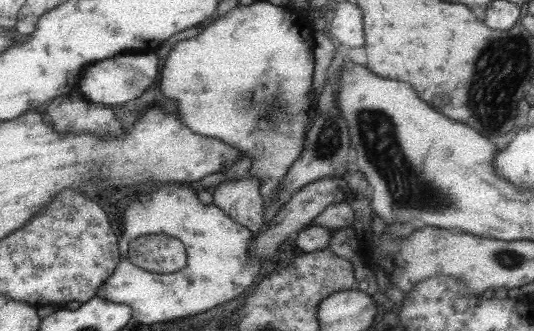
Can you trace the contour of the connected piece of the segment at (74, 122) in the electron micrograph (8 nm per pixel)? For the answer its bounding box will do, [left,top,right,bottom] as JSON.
[41,90,123,136]

